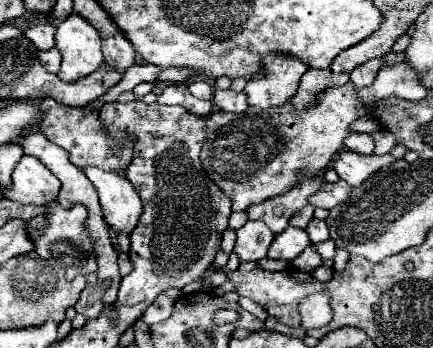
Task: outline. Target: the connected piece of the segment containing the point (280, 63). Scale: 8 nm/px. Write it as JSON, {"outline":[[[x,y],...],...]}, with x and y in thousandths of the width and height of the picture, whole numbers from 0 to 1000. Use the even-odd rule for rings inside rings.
{"outline":[[[624,149],[605,167],[605,201],[568,241],[573,299],[624,310],[684,270],[697,213],[711,201],[693,167],[661,149]]]}

